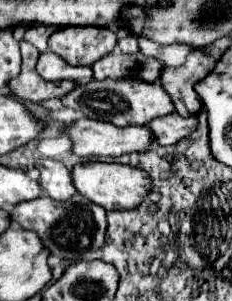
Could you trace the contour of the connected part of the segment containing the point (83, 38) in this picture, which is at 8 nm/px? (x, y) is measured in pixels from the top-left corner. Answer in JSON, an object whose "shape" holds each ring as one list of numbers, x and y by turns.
{"shape":[[69,25,49,37,49,49,69,61,69,65,93,65,93,61,111,53,115,43,117,33,97,25]]}

